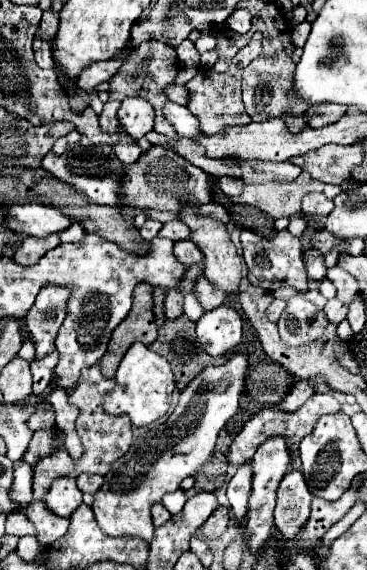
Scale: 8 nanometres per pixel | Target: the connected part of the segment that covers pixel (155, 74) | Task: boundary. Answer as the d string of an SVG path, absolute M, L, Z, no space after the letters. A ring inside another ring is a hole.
M145 41L145 43L141 43L139 47L125 47L125 49L121 49L121 51L115 55L115 59L123 59L123 65L121 65L119 71L109 79L109 95L111 95L111 99L123 101L123 99L129 97L129 95L141 93L141 95L155 107L155 111L157 111L157 113L155 113L155 131L159 131L159 133L163 133L163 135L167 135L167 137L171 137L171 139L177 139L175 129L165 121L165 117L163 117L163 113L161 113L163 105L167 103L167 97L163 95L163 87L169 85L169 83L173 83L177 71L181 69L181 63L177 61L173 47L171 47L171 45L165 45L165 43L161 43L161 41ZM147 55L151 57L149 67L143 69L143 71L139 71L141 61L143 61L143 57L147 57Z

